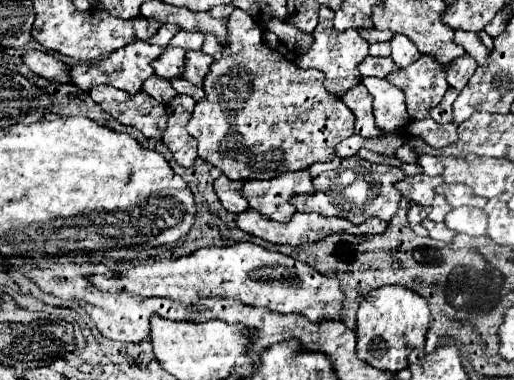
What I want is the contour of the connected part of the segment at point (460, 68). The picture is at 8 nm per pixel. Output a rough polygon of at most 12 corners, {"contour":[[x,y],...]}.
{"contour":[[464,53],[446,71],[448,85],[462,91],[478,63]]}

